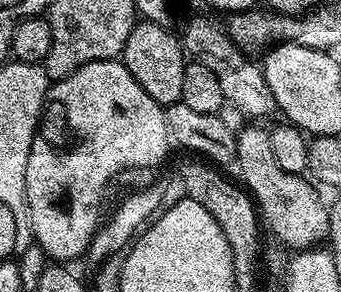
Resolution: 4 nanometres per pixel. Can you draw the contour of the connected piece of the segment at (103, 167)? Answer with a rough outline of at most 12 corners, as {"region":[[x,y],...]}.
{"region":[[120,59],[49,84],[28,223],[85,256],[108,184],[167,155],[165,106]]}

